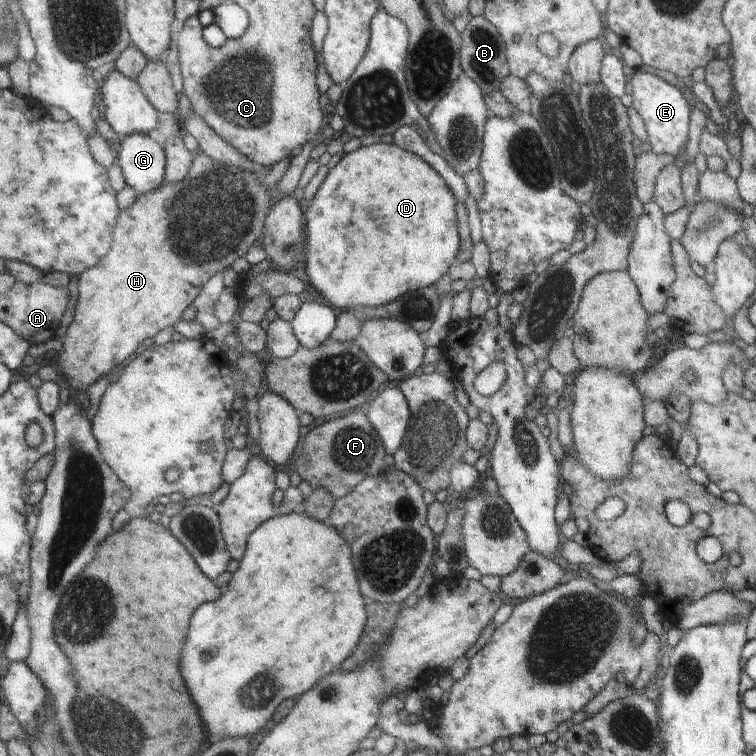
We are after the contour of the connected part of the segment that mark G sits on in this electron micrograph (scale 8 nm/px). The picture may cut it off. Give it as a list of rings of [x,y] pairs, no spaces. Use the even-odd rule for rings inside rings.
[[[138,133],[121,140],[119,160],[126,178],[141,195],[156,190],[164,180],[164,149],[148,134]]]

